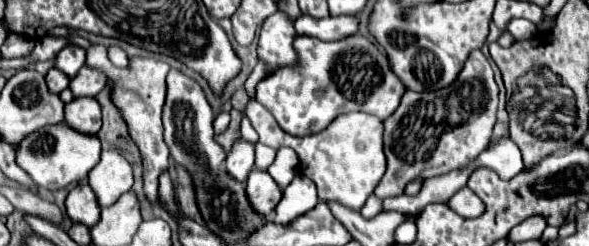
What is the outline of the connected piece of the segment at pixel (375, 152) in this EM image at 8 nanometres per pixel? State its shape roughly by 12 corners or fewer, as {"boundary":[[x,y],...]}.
{"boundary":[[252,98],[272,148],[290,146],[318,198],[360,210],[386,172],[384,124],[350,112],[318,134],[286,134]]}

